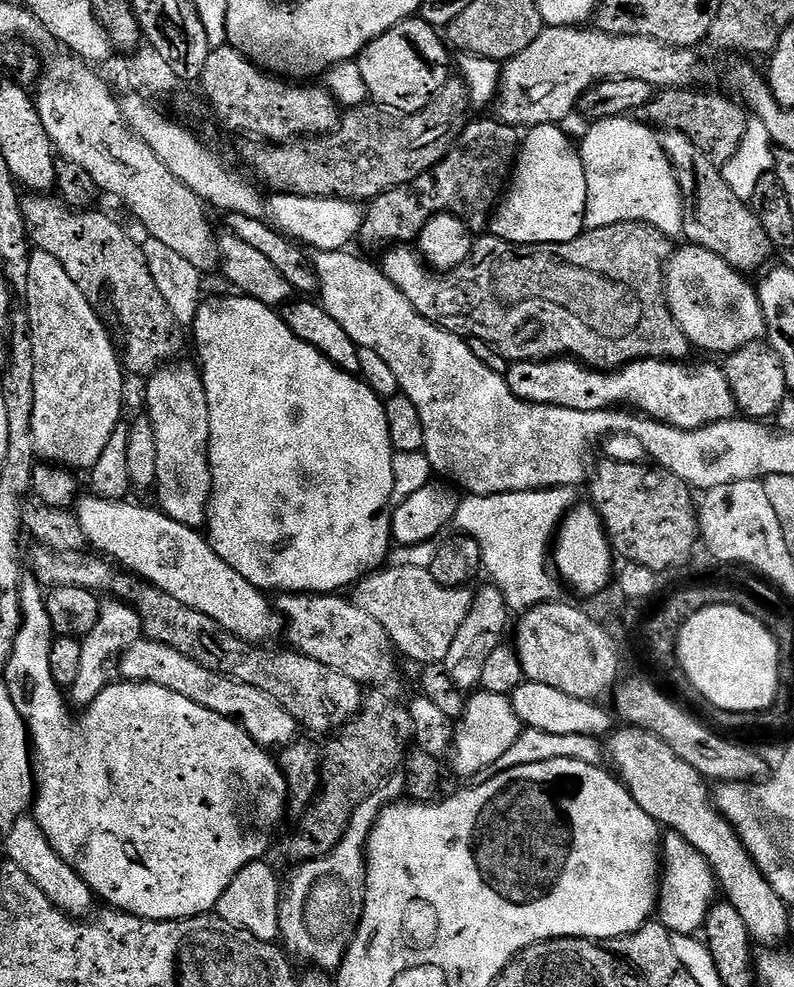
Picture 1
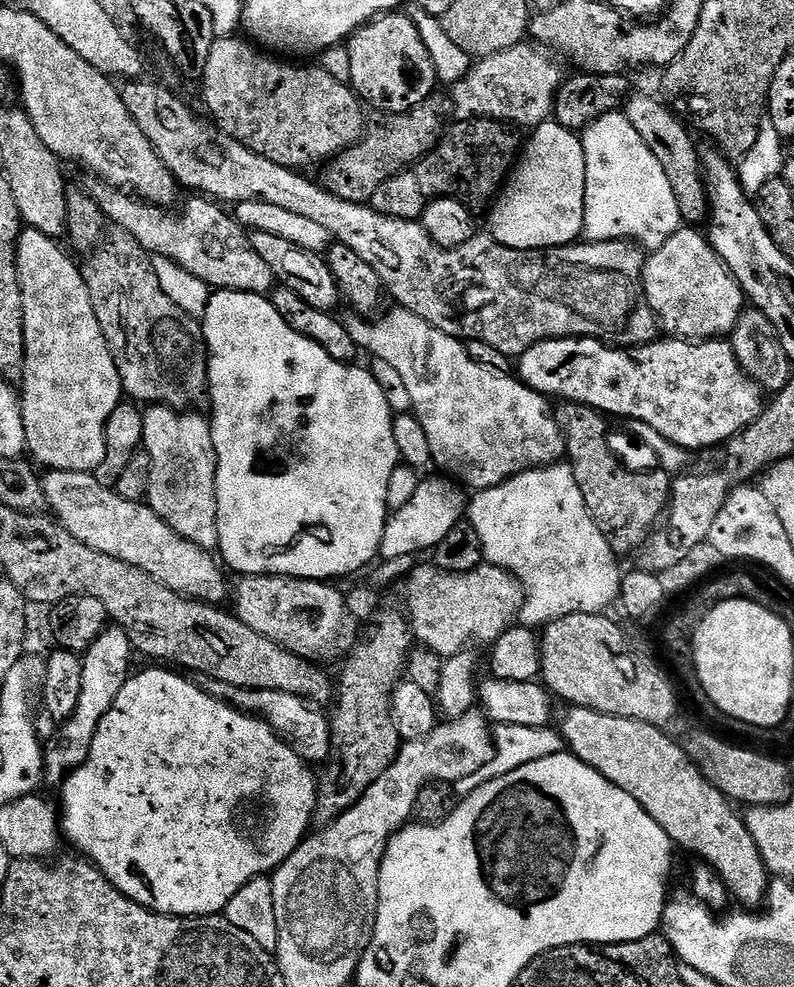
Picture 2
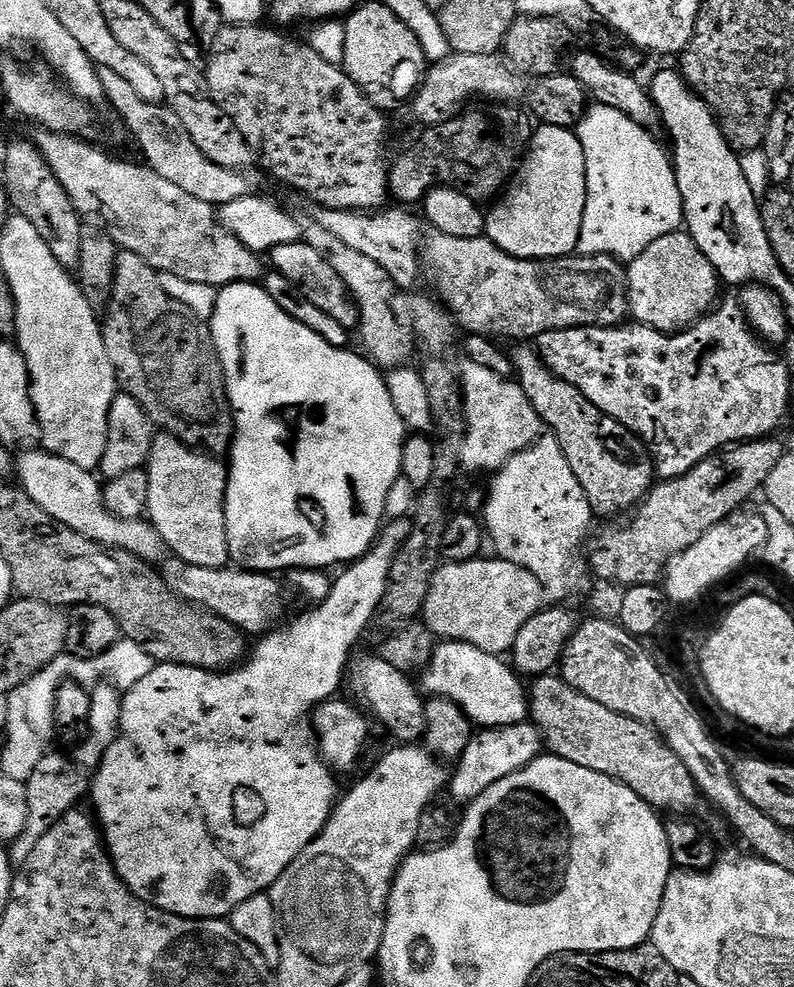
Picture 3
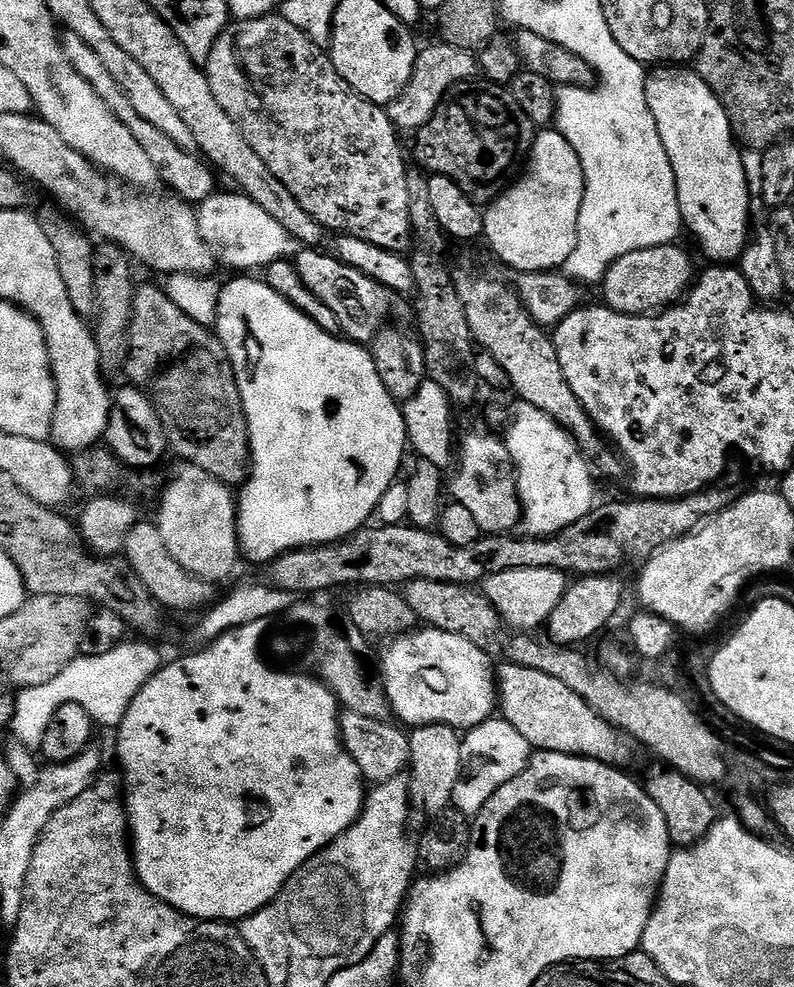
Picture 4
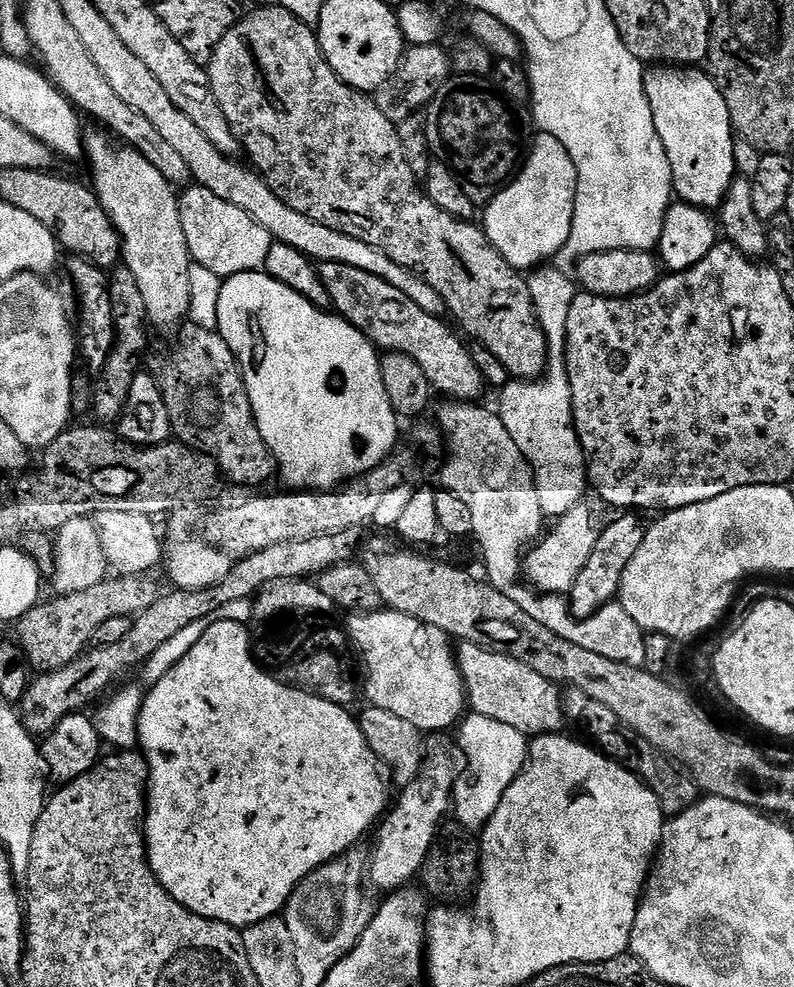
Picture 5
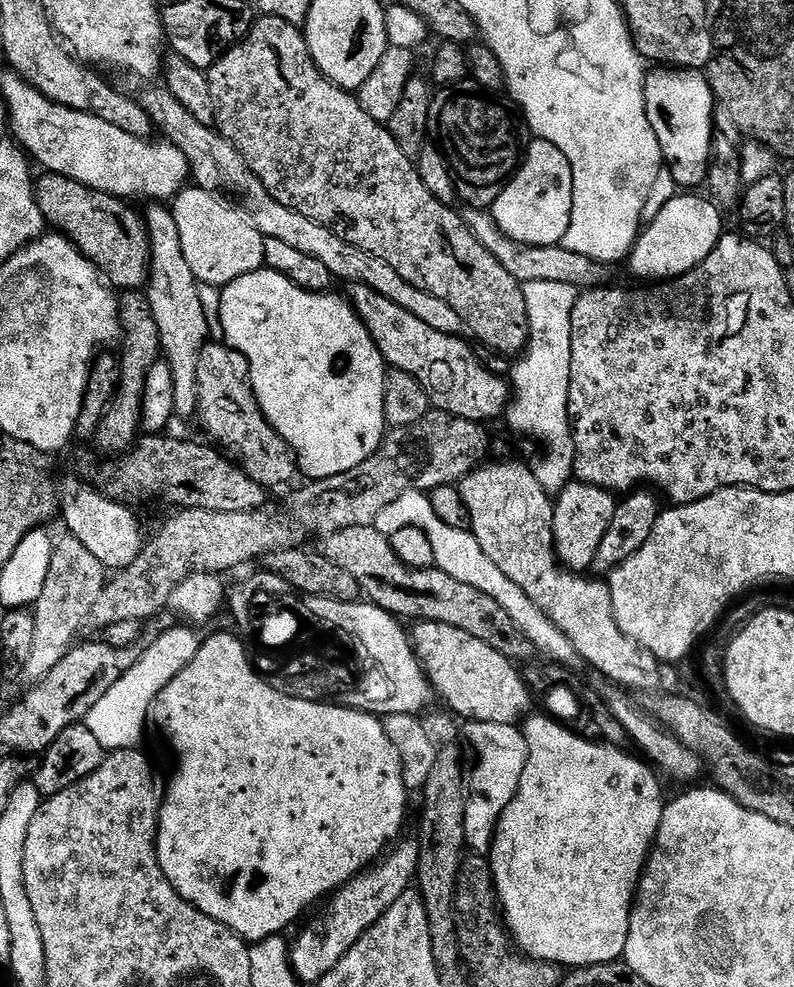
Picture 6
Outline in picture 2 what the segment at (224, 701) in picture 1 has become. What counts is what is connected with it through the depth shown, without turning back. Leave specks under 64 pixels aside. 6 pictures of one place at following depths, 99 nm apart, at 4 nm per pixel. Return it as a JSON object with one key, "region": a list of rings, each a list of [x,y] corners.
{"region":[[[205,679],[202,687],[211,696],[228,701],[233,708],[238,708],[242,712],[258,716],[266,721],[276,735],[283,738],[309,765],[323,765],[328,755],[332,753],[332,722],[329,713],[324,713],[327,711],[321,705],[314,704],[311,700],[303,700],[301,696],[286,694],[278,690],[239,688],[217,680]]]}

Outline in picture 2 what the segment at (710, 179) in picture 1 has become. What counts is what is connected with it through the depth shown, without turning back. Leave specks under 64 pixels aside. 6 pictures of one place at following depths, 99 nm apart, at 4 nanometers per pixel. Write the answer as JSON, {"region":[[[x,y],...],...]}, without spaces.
{"region":[[[632,94],[627,97],[622,111],[624,117],[630,122],[630,126],[634,126],[634,130],[638,130],[642,142],[646,142],[646,146],[650,146],[654,158],[658,158],[658,162],[662,162],[662,170],[666,170],[666,178],[670,178],[670,186],[674,186],[674,198],[678,198],[681,221],[688,226],[700,226],[700,223],[703,225],[710,216],[706,176],[702,171],[702,156],[699,151],[696,153],[696,144],[692,141],[693,133],[690,131],[689,125],[685,121],[684,125],[667,108],[669,105],[663,99],[660,100],[655,100],[652,96]]]}

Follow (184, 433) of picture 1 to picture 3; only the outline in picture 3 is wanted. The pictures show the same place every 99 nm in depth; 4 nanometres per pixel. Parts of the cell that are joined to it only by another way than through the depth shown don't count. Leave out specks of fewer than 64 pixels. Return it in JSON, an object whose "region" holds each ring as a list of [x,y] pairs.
{"region":[[[162,432],[153,437],[146,465],[150,482],[146,513],[149,523],[155,526],[165,547],[177,559],[207,569],[227,567],[231,561],[225,520],[228,468],[219,460],[211,453],[193,450],[176,436]]]}

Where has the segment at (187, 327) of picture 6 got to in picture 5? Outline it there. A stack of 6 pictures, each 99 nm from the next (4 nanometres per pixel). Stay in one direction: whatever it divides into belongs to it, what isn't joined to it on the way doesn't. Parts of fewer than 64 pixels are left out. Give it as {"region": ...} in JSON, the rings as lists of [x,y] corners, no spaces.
{"region":[[[89,131],[84,137],[84,156],[92,167],[90,187],[98,202],[102,202],[102,210],[106,210],[118,230],[123,267],[128,268],[138,282],[138,291],[146,302],[146,314],[151,327],[175,329],[185,323],[190,310],[190,266],[194,262],[186,246],[186,234],[182,230],[180,196],[177,189],[166,182],[166,178],[162,178],[162,173],[150,166],[150,162],[142,158],[142,154],[138,154],[138,150],[117,142],[103,131],[100,132]]]}

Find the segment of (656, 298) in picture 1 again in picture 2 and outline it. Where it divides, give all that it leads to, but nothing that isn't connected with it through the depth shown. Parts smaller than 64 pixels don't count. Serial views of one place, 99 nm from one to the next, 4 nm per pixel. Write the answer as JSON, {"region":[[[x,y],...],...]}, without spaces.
{"region":[[[136,78],[125,84],[128,85],[123,85],[120,97],[122,98],[122,102],[126,102],[126,110],[130,110],[134,122],[138,122],[142,134],[146,134],[150,146],[154,146],[158,158],[162,158],[166,170],[170,170],[170,174],[176,179],[176,183],[180,185],[181,189],[188,190],[188,188],[193,188],[193,190],[196,191],[193,193],[203,194],[208,198],[215,198],[225,205],[229,204],[228,206],[235,206],[242,202],[270,202],[270,206],[282,206],[282,210],[290,210],[290,214],[299,214],[302,218],[310,218],[312,222],[318,222],[322,226],[326,226],[326,230],[335,241],[350,246],[350,250],[354,250],[354,254],[358,254],[358,258],[362,258],[364,261],[370,262],[370,266],[374,266],[378,278],[384,283],[387,295],[391,297],[391,299],[393,296],[393,298],[396,299],[393,301],[395,301],[399,307],[409,308],[414,314],[418,314],[418,318],[430,322],[430,326],[440,328],[446,334],[455,336],[456,339],[461,342],[479,338],[482,342],[494,346],[494,350],[498,350],[504,356],[519,358],[526,350],[530,350],[530,346],[534,346],[538,342],[553,340],[554,338],[566,338],[567,336],[593,336],[594,339],[602,341],[603,344],[610,344],[617,348],[637,348],[639,344],[651,344],[653,340],[657,339],[658,321],[656,315],[652,312],[652,308],[648,305],[647,298],[644,296],[643,279],[646,252],[641,245],[631,240],[577,242],[575,244],[566,244],[562,248],[514,250],[510,246],[502,246],[490,235],[478,234],[474,238],[470,238],[470,242],[466,242],[462,246],[458,246],[457,248],[443,248],[434,243],[432,235],[424,229],[423,223],[414,220],[403,220],[397,216],[378,214],[368,204],[346,202],[342,198],[330,194],[324,189],[323,183],[316,181],[315,184],[314,181],[307,180],[307,178],[304,177],[307,175],[301,174],[297,169],[278,166],[278,162],[270,162],[270,158],[262,158],[262,154],[254,154],[254,150],[242,146],[242,142],[230,138],[224,132],[220,131],[219,128],[209,123],[207,119],[204,119],[205,121],[199,120],[199,118],[196,117],[170,89],[163,88],[160,84],[151,84],[151,82],[148,81],[148,78]]]}

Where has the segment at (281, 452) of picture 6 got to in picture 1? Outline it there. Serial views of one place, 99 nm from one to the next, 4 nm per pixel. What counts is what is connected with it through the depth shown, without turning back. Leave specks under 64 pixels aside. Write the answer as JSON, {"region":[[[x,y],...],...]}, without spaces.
{"region":[[[28,194],[20,201],[20,209],[22,210],[22,218],[24,219],[24,231],[31,243],[35,245],[41,252],[54,254],[54,258],[58,258],[58,262],[62,262],[62,266],[66,270],[66,274],[70,274],[70,279],[74,281],[74,286],[78,286],[78,290],[82,290],[82,294],[86,294],[89,298],[96,298],[99,292],[108,291],[108,300],[112,303],[112,312],[116,315],[116,320],[120,323],[120,332],[124,337],[119,337],[118,344],[122,349],[122,364],[129,373],[132,372],[136,376],[148,378],[153,373],[159,372],[164,365],[173,363],[181,354],[184,348],[184,332],[185,329],[176,321],[174,314],[170,314],[170,306],[166,306],[166,298],[162,298],[162,294],[158,291],[158,286],[154,282],[154,274],[150,274],[150,266],[146,266],[146,254],[143,247],[119,224],[116,220],[111,220],[104,212],[96,212],[97,210],[77,210],[68,207],[63,200],[52,194]]]}

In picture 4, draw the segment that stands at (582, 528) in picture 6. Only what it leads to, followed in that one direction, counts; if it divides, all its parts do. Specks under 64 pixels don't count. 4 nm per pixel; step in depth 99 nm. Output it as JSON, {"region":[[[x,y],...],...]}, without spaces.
{"region":[[[523,568],[522,570],[502,570],[500,574],[490,574],[482,581],[482,591],[493,610],[500,615],[501,621],[512,630],[536,630],[536,627],[547,625],[550,614],[554,614],[554,606],[562,602],[564,592],[570,580],[559,568]]]}

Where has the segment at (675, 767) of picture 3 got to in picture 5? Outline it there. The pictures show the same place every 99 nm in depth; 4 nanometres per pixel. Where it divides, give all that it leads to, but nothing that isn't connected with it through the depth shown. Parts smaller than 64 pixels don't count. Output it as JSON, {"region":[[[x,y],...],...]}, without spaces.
{"region":[[[461,643],[456,662],[464,680],[467,707],[475,715],[506,722],[506,726],[514,726],[514,730],[529,738],[551,736],[563,729],[560,727],[566,721],[566,712],[562,707],[561,689],[551,680],[542,678],[542,674],[530,670],[530,666],[518,662],[518,658]]]}

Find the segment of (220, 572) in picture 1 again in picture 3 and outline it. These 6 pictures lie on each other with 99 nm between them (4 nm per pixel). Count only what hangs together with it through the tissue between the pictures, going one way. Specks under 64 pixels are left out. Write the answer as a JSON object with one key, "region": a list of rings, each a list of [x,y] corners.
{"region":[[[24,450],[15,461],[14,472],[17,477],[20,475],[18,484],[23,492],[38,502],[38,506],[46,510],[50,518],[70,526],[70,530],[98,542],[104,548],[117,548],[149,562],[165,559],[164,540],[155,526],[144,518],[131,520],[111,512],[104,503],[101,481],[89,469],[74,466],[74,462],[66,462],[66,458],[58,458],[43,450]]]}

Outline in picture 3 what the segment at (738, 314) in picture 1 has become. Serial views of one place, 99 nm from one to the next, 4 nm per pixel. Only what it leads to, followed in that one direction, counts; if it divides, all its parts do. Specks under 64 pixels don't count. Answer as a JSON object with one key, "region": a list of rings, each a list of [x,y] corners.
{"region":[[[677,230],[650,242],[626,268],[628,274],[628,311],[631,319],[659,332],[687,330],[707,316],[717,303],[722,281],[710,258],[698,250],[687,231]]]}

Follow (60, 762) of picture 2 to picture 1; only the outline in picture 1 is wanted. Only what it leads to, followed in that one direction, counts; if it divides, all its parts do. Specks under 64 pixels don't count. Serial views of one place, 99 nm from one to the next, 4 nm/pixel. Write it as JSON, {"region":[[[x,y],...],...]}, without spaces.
{"region":[[[108,598],[101,603],[98,626],[94,626],[94,630],[90,630],[90,634],[86,634],[80,640],[82,663],[78,669],[78,679],[72,683],[70,689],[71,703],[77,709],[79,709],[78,707],[80,710],[87,709],[89,704],[96,701],[98,696],[102,694],[102,690],[107,688],[110,683],[108,667],[111,664],[113,667],[120,657],[128,651],[128,648],[134,646],[134,642],[138,642],[143,636],[144,624],[130,604],[125,604],[123,600],[117,598]]]}

